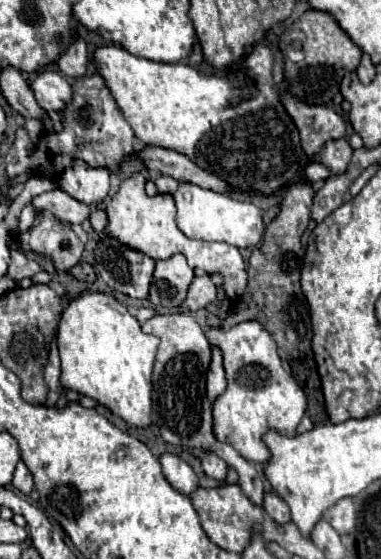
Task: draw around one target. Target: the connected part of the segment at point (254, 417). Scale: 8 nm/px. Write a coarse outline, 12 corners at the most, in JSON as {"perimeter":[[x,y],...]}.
{"perimeter":[[256,322],[208,328],[228,388],[214,432],[266,464],[264,434],[294,436],[306,394]]}

